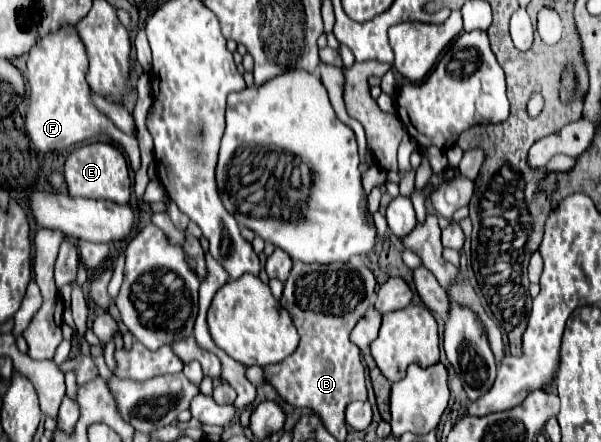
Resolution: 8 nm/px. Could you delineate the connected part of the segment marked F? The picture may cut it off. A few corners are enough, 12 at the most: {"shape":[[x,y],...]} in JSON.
{"shape":[[76,26],[28,54],[26,134],[38,152],[108,136],[140,170],[134,136],[102,114]]}

